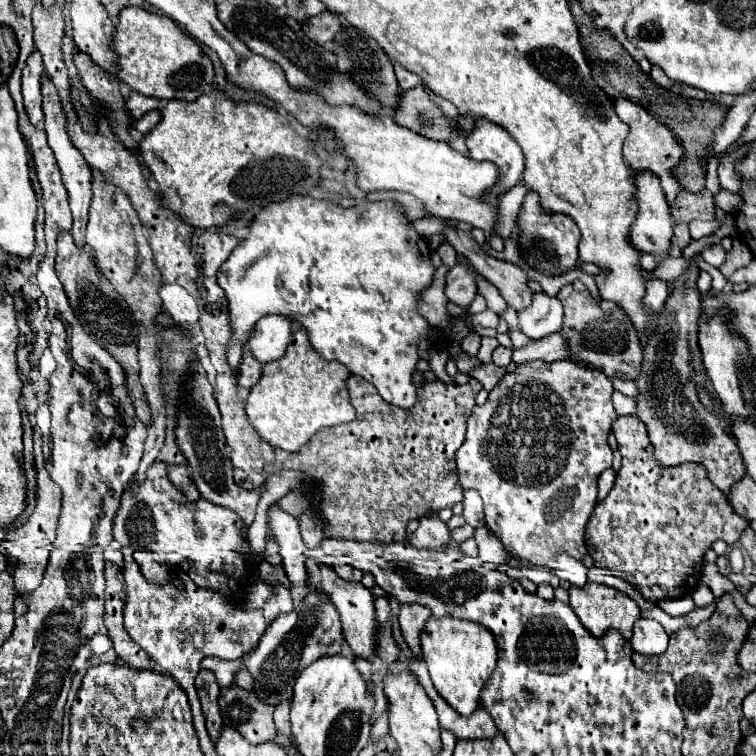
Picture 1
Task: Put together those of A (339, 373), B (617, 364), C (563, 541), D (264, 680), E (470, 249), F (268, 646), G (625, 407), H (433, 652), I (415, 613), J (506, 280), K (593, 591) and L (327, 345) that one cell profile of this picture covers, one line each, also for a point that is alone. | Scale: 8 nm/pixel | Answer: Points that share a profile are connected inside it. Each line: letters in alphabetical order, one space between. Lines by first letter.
A
B
C
D F
E J
G
H
I
K
L

